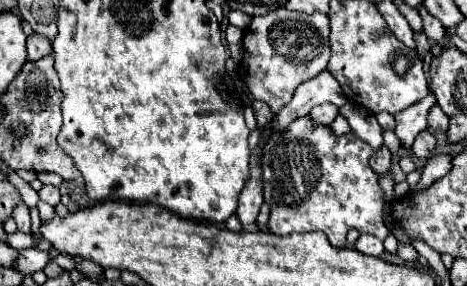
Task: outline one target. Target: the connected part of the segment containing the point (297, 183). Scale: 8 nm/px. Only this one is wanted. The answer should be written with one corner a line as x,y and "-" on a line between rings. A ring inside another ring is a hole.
309,116
297,118
293,126
285,132
273,134
271,140
265,144
265,202
271,206
271,216
267,222
269,232
277,236
287,236
293,232
313,232
321,230
327,234
329,242
335,248
347,246
347,232
357,228
359,232
373,234
381,240
387,238
389,230
383,224
383,208
385,198
379,186
379,176
369,168
369,158
373,150
363,140
355,138
353,132
335,138
331,128
315,126

